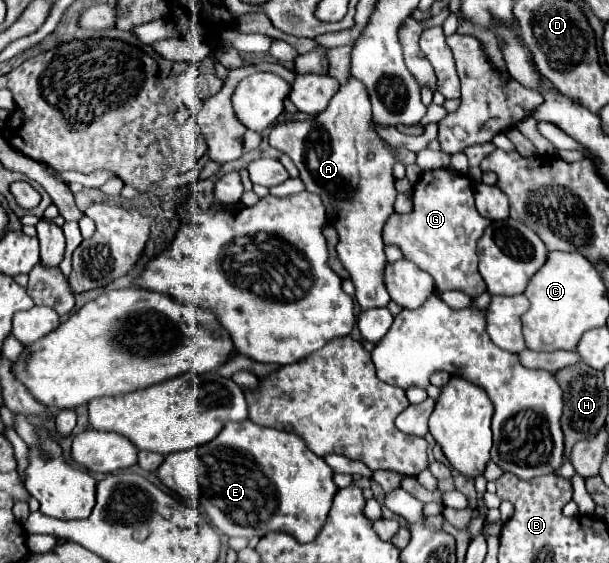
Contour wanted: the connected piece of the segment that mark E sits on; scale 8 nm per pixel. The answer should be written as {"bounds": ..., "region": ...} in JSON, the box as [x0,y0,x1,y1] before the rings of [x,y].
{"bounds":[195,422,337,542],"region":[[[243,422],[237,424],[233,430],[221,430],[219,436],[209,444],[197,446],[195,454],[199,458],[199,494],[195,502],[203,506],[211,524],[217,526],[223,534],[261,538],[267,532],[281,530],[293,534],[299,542],[311,542],[325,524],[333,494],[337,492],[337,486],[331,480],[333,472],[329,470],[325,460],[313,454],[295,434]]]}

